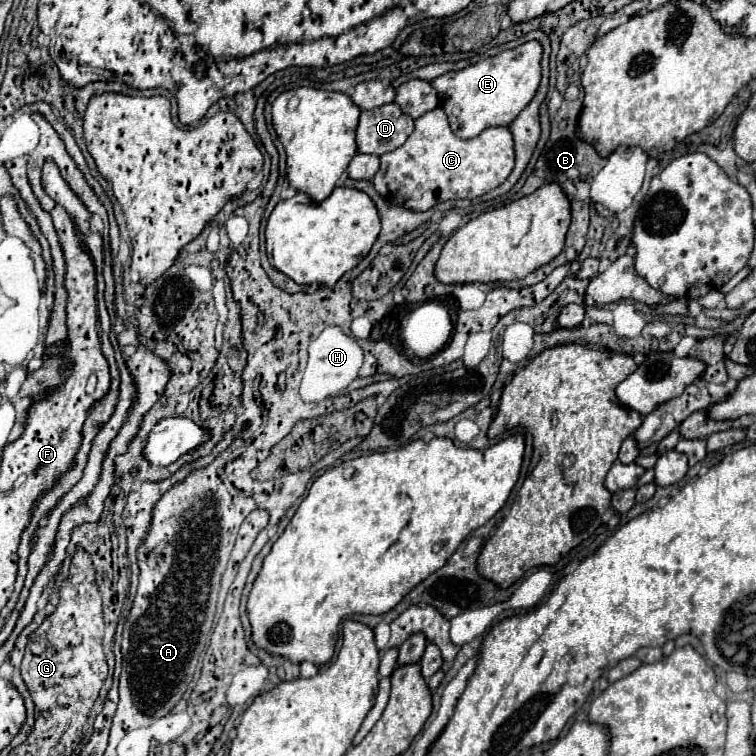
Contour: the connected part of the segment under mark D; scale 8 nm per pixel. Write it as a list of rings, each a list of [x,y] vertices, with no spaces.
[[[394,102],[362,112],[356,130],[358,152],[382,156],[402,146],[412,132],[414,120]]]

